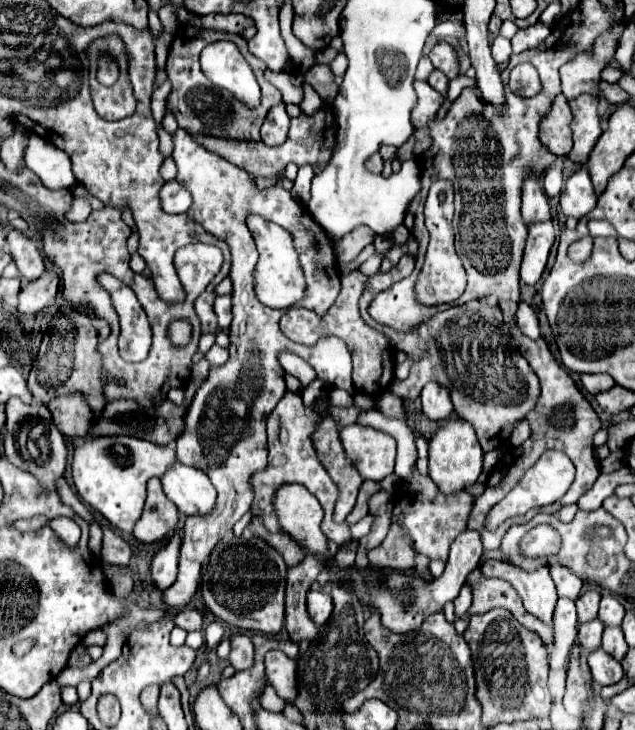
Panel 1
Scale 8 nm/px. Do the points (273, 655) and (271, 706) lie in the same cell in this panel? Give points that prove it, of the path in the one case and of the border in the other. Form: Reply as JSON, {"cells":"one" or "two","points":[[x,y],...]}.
{"cells":"two","points":[[267,682],[272,685],[272,688],[278,693],[278,696],[282,697],[282,700],[287,705]]}

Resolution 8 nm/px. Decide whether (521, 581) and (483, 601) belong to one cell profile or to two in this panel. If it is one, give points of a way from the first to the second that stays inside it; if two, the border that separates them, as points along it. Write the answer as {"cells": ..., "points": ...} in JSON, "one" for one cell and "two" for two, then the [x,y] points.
{"cells":"two","points":[[479,568],[484,578],[502,579],[510,583],[522,599],[524,608],[547,625]]}

